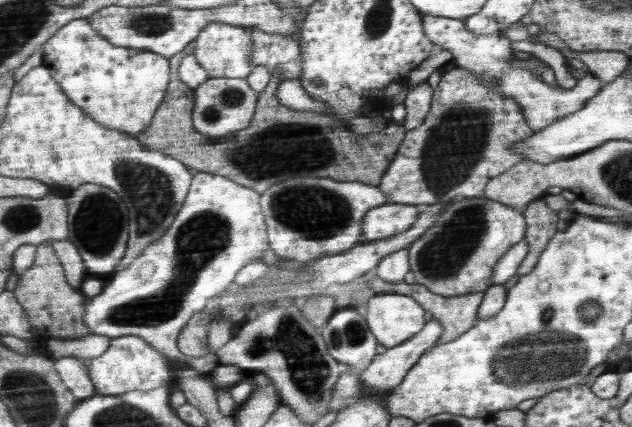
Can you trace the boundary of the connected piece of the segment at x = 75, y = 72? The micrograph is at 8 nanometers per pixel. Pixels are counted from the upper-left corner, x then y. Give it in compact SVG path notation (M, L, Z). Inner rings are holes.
M86 18L61 27L43 45L42 64L69 100L91 118L137 137L151 123L171 85L169 58L151 51L117 47L109 43Z

